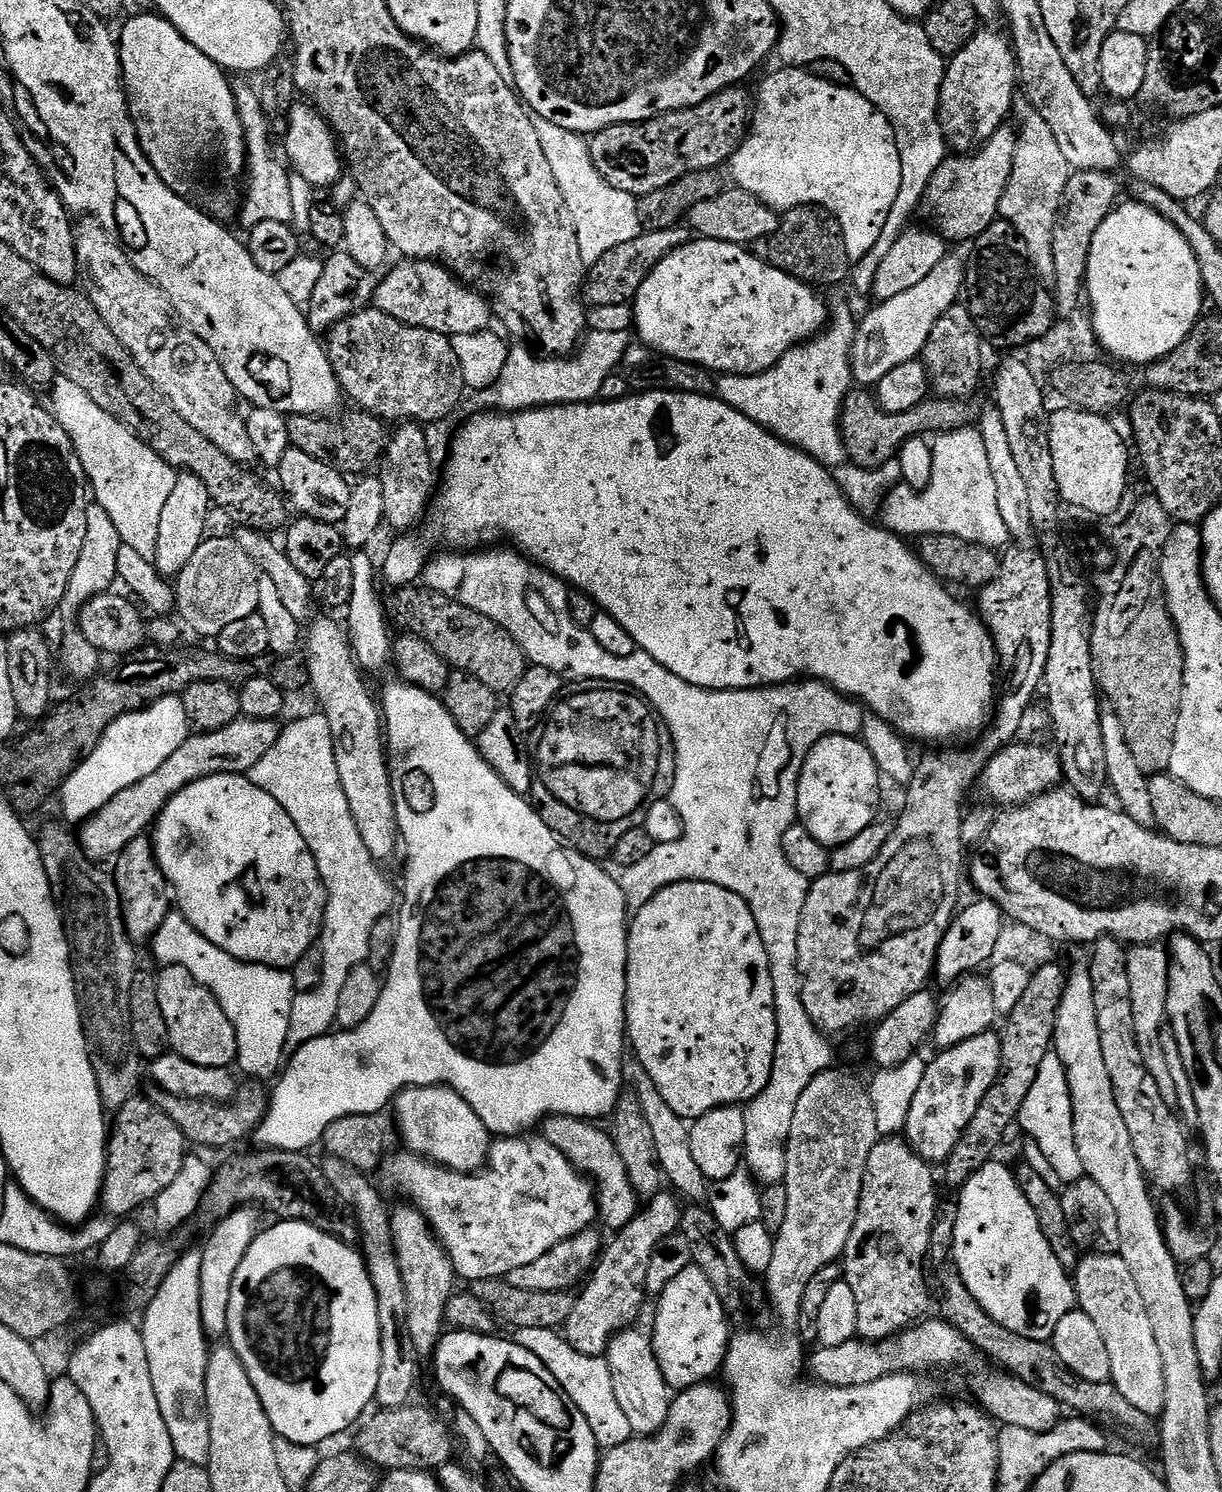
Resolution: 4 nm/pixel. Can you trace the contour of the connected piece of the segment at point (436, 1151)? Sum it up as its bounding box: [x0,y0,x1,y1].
[394,1086,490,1174]

